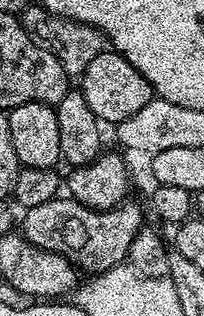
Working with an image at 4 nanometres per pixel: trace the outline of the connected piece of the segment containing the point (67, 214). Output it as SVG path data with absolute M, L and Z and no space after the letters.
M58 195L51 201L41 203L40 206L28 209L22 214L24 217L21 217L21 225L23 221L21 236L29 243L33 243L45 251L67 257L69 263L75 266L76 270L83 272L84 269L87 275L104 273L127 261L127 252L129 247L133 245L133 239L137 237L140 229L144 228L145 221L143 221L142 207L131 204L124 203L118 205L115 209L90 209L81 203L77 203L69 195Z

